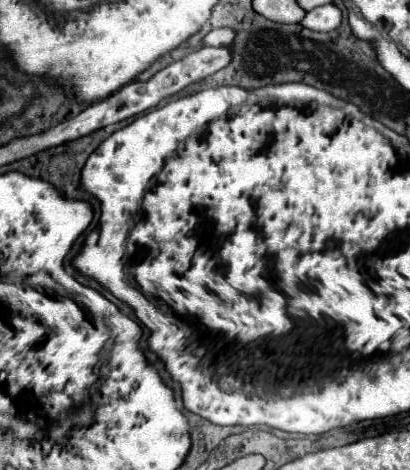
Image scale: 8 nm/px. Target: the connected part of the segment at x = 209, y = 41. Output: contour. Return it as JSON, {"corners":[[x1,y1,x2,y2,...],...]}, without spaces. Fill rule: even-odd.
{"corners":[[217,28,203,38,203,46,229,46,233,38,235,38,235,32,231,32,229,28]]}

